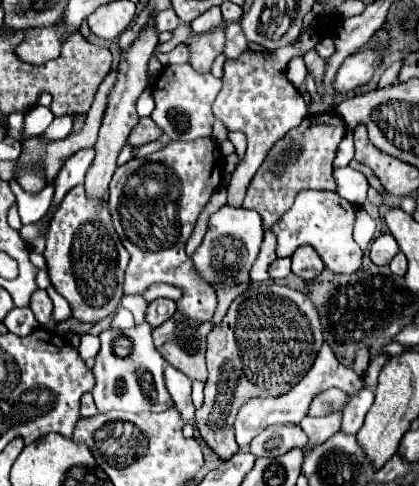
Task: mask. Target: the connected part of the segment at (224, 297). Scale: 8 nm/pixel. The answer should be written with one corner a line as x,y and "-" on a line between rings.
240,284
240,286
236,286
236,288
230,288
230,290
216,290
216,294
218,294
218,308
216,308
216,312
214,312
214,318
212,318
212,326
218,326
222,320
224,320
224,316
226,316
226,312
228,312
228,306
230,306
230,302
236,298
236,294
240,294
240,292
244,292
246,290
246,286
244,284

